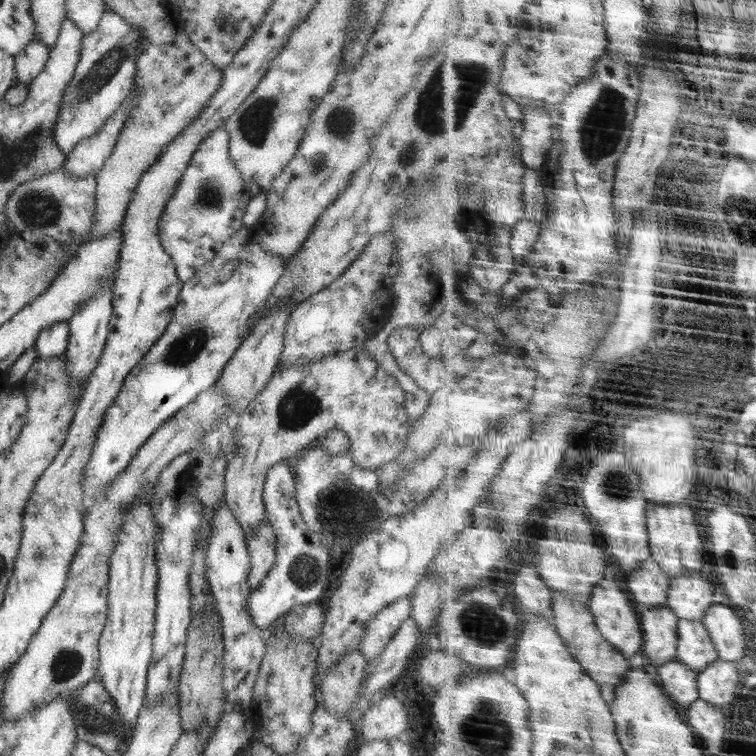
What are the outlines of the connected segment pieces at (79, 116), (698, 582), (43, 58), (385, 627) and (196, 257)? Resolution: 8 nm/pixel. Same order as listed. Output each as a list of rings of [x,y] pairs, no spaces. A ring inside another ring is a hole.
[[[104,4],[104,13],[98,28],[82,38],[76,76],[63,92],[59,115],[54,125],[54,141],[60,145],[66,157],[82,140],[98,134],[103,124],[131,93],[138,72],[136,60],[141,50],[140,40],[140,27],[126,23],[118,13]]]
[[[703,573],[677,576],[672,581],[667,606],[673,608],[682,619],[704,620],[714,604],[713,581],[705,578]]]
[[[36,37],[26,48],[15,57],[15,75],[16,83],[22,83],[29,86],[36,76],[44,70],[47,59],[49,58],[49,49]]]
[[[402,597],[395,603],[388,603],[374,620],[368,622],[368,628],[359,640],[359,650],[368,662],[380,655],[395,637],[402,622],[410,617],[411,605],[408,597]]]
[[[223,128],[210,132],[192,155],[181,180],[177,183],[173,195],[167,199],[166,206],[160,215],[159,241],[162,248],[172,258],[176,275],[182,283],[191,280],[203,264],[208,264],[209,260],[212,260],[212,257],[221,251],[225,241],[241,230],[242,217],[251,198],[251,194],[245,188],[242,175],[231,159],[228,132]]]

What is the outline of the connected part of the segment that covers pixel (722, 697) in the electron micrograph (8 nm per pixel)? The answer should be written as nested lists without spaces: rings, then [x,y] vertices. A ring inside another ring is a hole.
[[[720,658],[699,675],[701,698],[718,706],[732,704],[738,696],[740,680],[742,672],[738,663]]]

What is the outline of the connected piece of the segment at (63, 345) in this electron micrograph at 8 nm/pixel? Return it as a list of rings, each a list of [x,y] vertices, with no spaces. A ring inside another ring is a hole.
[[[57,322],[43,328],[35,338],[33,349],[42,359],[61,357],[67,351],[69,323]]]

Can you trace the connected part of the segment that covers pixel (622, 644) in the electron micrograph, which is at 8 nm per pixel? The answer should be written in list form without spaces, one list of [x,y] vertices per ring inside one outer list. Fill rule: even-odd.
[[[604,580],[604,582],[600,582],[600,586],[595,586],[591,609],[602,634],[627,657],[632,658],[643,650],[645,647],[643,624],[640,624],[640,616],[634,610],[632,600],[628,598],[628,594],[624,592],[624,588],[620,586],[618,580]]]

